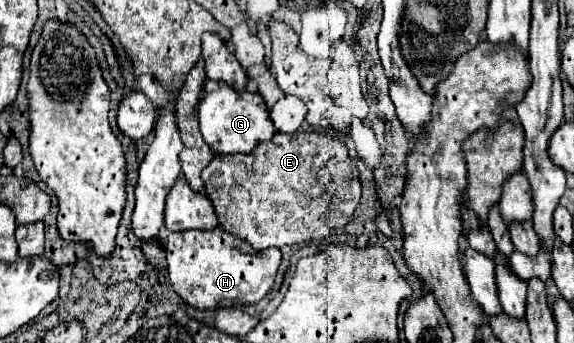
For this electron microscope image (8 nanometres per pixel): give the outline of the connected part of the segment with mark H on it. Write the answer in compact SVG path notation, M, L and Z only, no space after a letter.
M222 227L212 231L184 231L166 237L170 283L178 297L196 309L246 307L258 303L272 287L282 253L266 249L252 253L250 245L226 233Z

